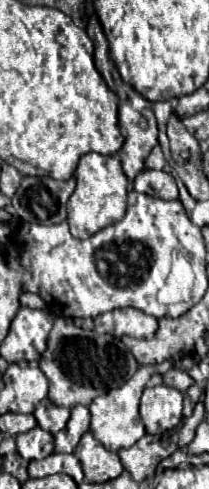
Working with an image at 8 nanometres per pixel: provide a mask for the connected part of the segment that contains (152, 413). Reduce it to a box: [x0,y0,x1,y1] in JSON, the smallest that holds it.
[140,385,184,433]

